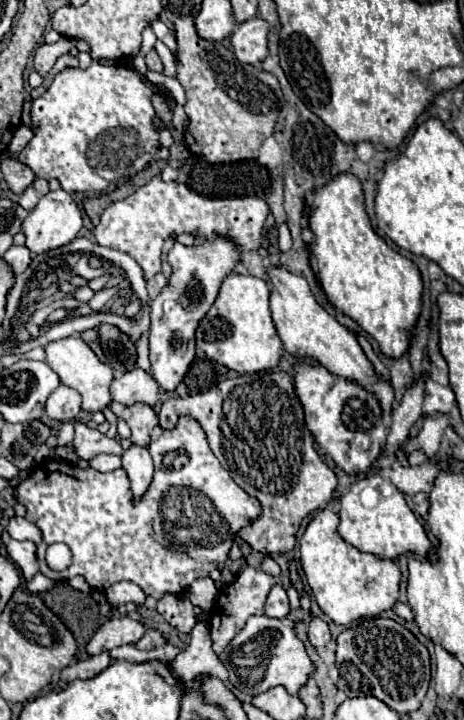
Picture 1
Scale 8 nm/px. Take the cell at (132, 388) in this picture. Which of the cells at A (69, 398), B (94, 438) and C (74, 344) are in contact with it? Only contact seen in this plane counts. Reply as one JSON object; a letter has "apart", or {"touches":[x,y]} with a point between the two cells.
{"A":"apart","B":"apart","C":{"touches":[109,388]}}

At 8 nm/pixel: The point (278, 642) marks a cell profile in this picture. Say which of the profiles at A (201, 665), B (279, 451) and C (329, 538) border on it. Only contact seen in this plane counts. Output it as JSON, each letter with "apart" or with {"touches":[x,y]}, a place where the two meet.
{"A":{"touches":[230,680]},"B":"apart","C":"apart"}

